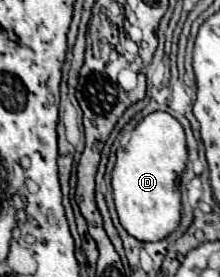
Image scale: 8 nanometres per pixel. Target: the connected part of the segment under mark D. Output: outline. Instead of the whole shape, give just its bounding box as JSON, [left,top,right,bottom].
[113,112,187,242]

